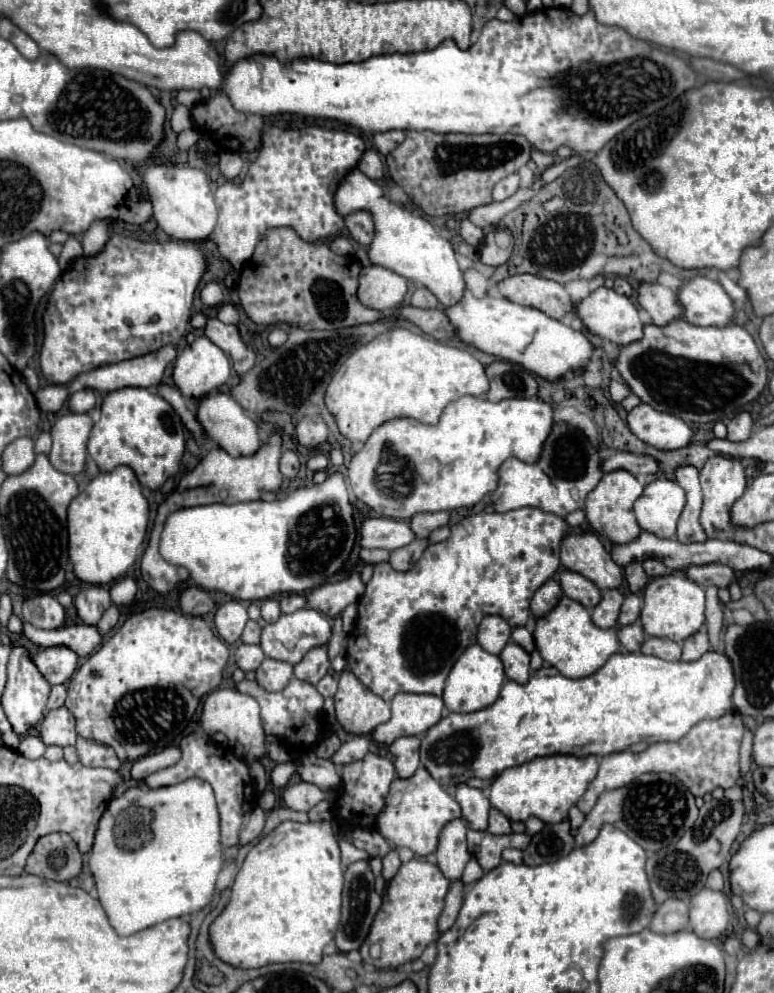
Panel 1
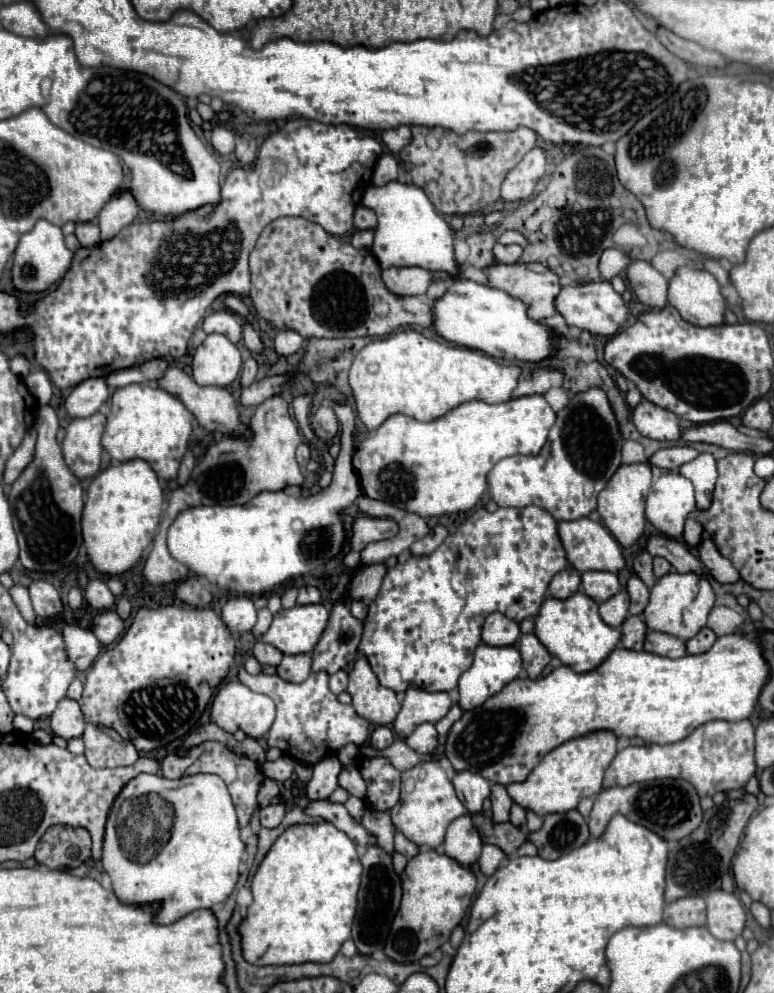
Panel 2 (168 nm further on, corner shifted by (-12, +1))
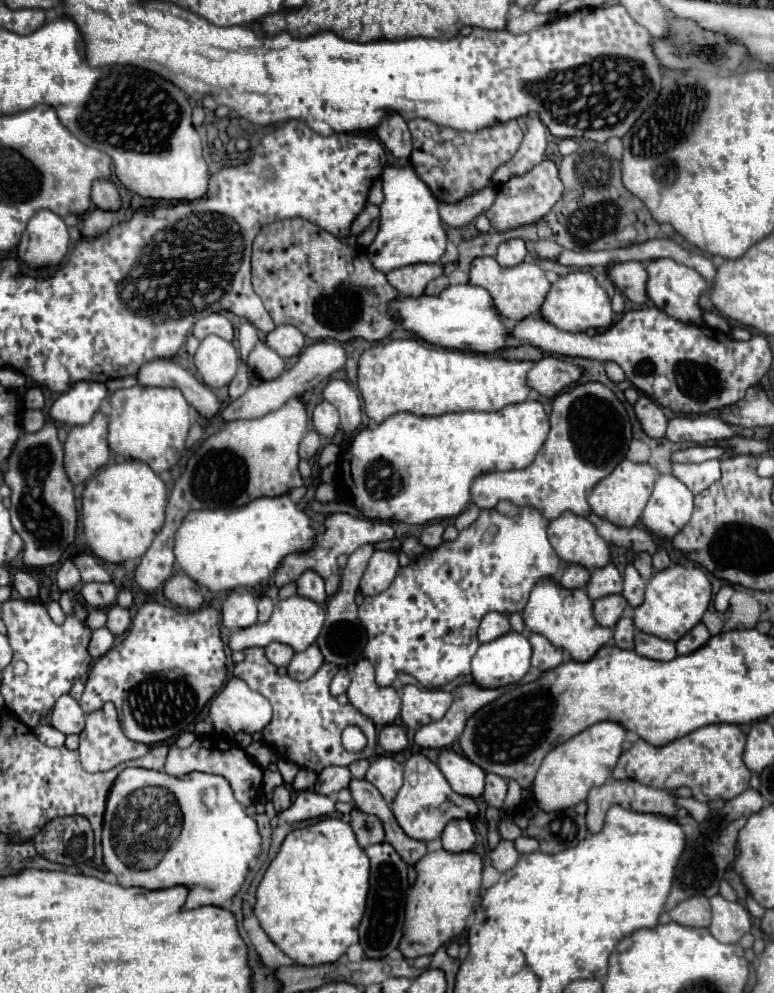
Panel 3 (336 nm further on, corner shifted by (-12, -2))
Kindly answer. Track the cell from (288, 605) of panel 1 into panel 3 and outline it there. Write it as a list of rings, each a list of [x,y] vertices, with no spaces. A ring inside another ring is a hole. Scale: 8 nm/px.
[[[312,571],[304,573],[298,581],[298,595],[312,599],[316,603],[324,603],[326,593],[324,593],[324,581],[320,581],[320,577]]]

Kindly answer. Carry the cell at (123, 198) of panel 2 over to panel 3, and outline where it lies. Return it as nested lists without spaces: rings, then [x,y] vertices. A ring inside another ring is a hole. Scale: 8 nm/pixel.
[[[96,181],[92,187],[92,201],[102,211],[120,211],[122,199],[118,195],[118,189],[110,181]]]

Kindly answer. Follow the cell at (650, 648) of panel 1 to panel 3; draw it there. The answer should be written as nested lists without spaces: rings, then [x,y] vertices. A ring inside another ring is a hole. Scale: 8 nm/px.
[[[638,631],[634,637],[636,643],[636,653],[640,653],[642,657],[648,659],[656,659],[656,661],[672,661],[678,653],[676,653],[676,645],[672,641],[664,641],[660,637],[652,637],[648,633]]]

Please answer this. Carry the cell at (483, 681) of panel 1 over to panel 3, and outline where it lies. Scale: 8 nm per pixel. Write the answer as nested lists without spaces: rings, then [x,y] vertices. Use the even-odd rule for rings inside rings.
[[[506,633],[478,647],[472,657],[472,679],[484,689],[514,685],[528,673],[530,655],[532,649],[524,633]]]

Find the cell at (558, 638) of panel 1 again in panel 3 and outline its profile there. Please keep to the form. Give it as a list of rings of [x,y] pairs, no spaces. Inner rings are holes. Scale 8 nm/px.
[[[540,581],[532,593],[530,593],[530,601],[522,611],[526,629],[530,633],[538,633],[542,637],[546,637],[554,647],[564,649],[570,653],[570,657],[574,661],[590,661],[596,651],[608,643],[612,643],[612,631],[606,627],[600,627],[594,619],[594,611],[592,611],[592,601],[586,595],[584,589],[572,589],[566,591],[560,585],[554,585],[554,581]],[[562,593],[570,593],[570,595],[562,595]]]

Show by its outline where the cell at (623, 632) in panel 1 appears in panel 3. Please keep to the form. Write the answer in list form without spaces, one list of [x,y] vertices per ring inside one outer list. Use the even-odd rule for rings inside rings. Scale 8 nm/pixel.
[[[622,617],[614,627],[614,645],[620,649],[634,649],[634,621]]]

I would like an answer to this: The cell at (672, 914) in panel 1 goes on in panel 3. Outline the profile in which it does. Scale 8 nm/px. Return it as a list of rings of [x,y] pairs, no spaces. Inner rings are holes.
[[[690,897],[672,911],[662,915],[662,923],[680,923],[684,927],[708,927],[710,925],[710,903],[706,897]]]

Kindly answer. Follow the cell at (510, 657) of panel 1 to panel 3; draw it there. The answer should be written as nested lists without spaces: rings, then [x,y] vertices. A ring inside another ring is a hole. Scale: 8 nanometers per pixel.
[[[532,633],[530,637],[530,645],[532,645],[532,667],[544,671],[550,671],[554,667],[558,667],[564,661],[564,651],[556,649],[546,637]]]

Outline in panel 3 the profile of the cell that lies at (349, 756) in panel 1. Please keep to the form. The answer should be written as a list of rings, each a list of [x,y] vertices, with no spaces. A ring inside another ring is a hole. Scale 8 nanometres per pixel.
[[[386,725],[380,735],[378,735],[378,743],[384,751],[390,751],[390,753],[398,753],[402,751],[406,745],[408,745],[408,739],[406,739],[406,731],[404,727],[400,725]]]

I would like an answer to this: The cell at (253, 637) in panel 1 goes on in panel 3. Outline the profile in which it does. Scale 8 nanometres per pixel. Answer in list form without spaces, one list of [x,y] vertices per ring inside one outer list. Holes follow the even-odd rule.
[[[268,597],[260,599],[258,601],[258,623],[266,623],[272,615],[272,609],[274,609],[274,603]]]

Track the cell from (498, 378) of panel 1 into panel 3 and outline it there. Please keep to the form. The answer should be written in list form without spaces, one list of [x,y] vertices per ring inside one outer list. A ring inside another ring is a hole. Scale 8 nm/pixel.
[[[544,357],[528,373],[528,387],[534,389],[542,397],[556,397],[562,393],[570,383],[576,383],[580,377],[580,367],[572,365],[566,359],[556,359],[556,357]]]

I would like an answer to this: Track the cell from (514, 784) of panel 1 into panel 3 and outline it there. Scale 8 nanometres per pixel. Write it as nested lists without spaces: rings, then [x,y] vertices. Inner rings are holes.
[[[612,721],[596,723],[582,733],[574,735],[566,743],[554,747],[542,761],[538,775],[534,779],[534,799],[542,811],[560,811],[578,805],[588,797],[592,787],[600,787],[610,779],[612,769],[622,753],[626,729]]]

